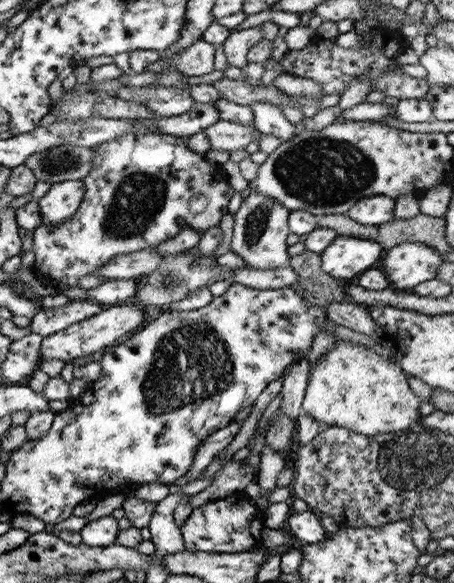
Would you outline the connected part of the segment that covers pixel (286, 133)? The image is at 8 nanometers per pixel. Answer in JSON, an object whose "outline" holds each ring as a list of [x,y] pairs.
{"outline":[[[252,102],[248,105],[253,115],[253,125],[260,134],[271,134],[282,142],[294,137],[295,126],[285,120],[282,112],[275,105],[264,102]]]}

